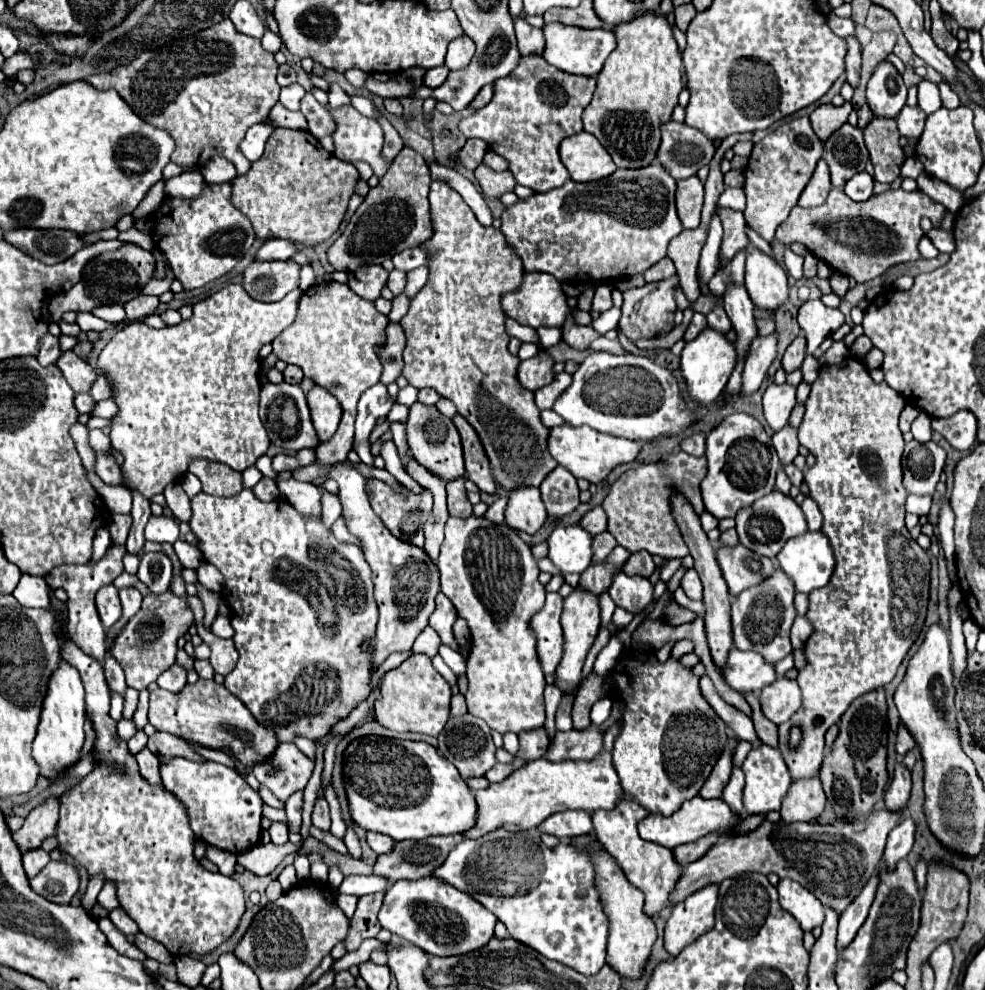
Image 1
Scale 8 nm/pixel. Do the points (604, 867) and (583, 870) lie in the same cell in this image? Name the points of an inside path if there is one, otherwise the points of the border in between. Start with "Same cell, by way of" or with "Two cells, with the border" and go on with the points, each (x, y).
Two cells, with the border (570, 841), (571, 846), (575, 850), (586, 854), (593, 863), (594, 883), (600, 894), (603, 910), (608, 918), (606, 948)

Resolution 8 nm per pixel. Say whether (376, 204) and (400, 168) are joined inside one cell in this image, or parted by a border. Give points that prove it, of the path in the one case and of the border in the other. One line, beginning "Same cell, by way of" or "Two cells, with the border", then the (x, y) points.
Same cell, by way of (392, 188)

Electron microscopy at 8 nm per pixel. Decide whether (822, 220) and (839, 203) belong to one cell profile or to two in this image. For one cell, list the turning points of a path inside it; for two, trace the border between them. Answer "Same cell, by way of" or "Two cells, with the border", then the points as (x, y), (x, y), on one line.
Same cell, by way of (833, 215)

